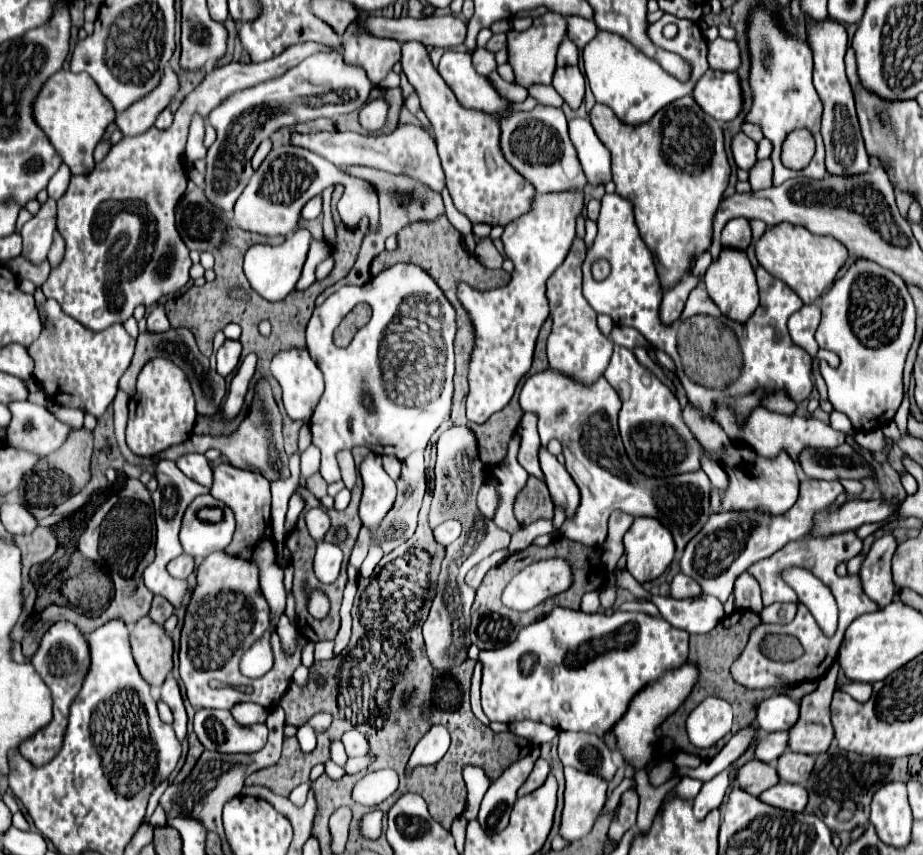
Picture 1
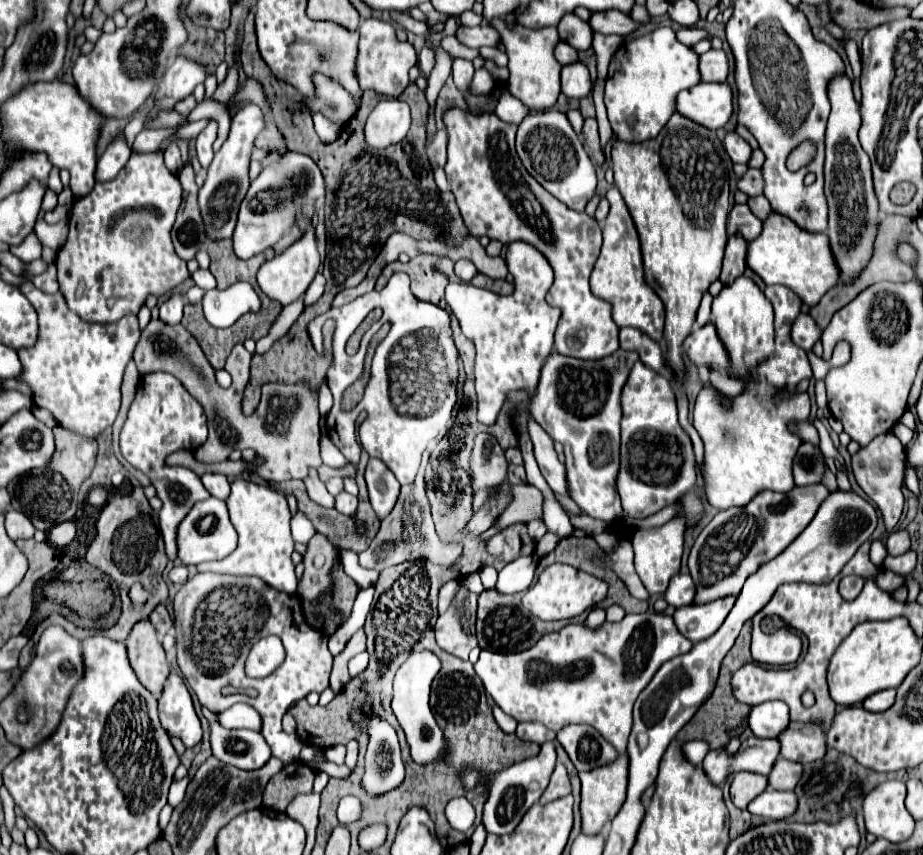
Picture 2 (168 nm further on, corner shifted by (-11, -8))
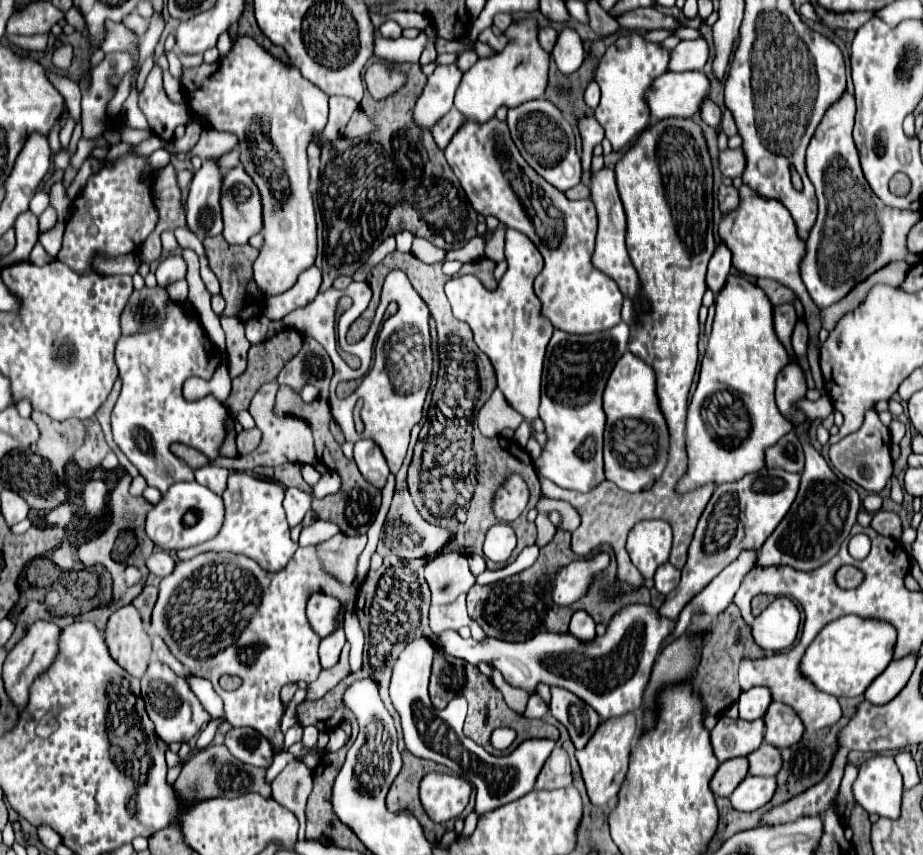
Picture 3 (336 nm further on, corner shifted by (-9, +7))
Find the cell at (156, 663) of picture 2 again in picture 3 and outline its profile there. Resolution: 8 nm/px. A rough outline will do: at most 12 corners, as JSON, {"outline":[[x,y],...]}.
{"outline":[[133,605],[117,609],[103,631],[109,655],[143,677],[151,639]]}

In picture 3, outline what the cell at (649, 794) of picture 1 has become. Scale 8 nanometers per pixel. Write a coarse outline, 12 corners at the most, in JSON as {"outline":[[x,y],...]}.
{"outline":[[719,717],[711,745],[719,763],[763,743],[763,721]]}

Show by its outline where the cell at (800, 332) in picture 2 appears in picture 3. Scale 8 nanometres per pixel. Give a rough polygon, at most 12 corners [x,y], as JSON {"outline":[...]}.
{"outline":[[791,303],[773,307],[773,327],[789,359],[797,363],[791,344],[797,313]]}

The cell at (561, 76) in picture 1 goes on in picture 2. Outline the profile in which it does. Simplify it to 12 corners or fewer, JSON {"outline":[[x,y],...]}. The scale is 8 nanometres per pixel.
{"outline":[[581,62],[563,66],[561,92],[581,100],[593,90]]}

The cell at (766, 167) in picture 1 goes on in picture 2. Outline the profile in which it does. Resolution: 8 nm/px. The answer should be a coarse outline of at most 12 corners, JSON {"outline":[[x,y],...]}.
{"outline":[[749,168],[737,186],[747,196],[763,194],[761,170]]}

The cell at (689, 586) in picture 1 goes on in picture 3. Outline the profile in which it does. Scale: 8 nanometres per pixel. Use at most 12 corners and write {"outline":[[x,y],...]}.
{"outline":[[671,563],[657,567],[655,589],[667,595],[679,583],[681,571]]}

